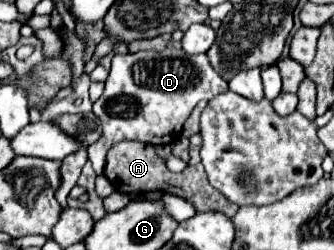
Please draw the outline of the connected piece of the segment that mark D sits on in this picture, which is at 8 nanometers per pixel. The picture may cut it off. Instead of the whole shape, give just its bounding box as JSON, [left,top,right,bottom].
[89,48,227,174]

